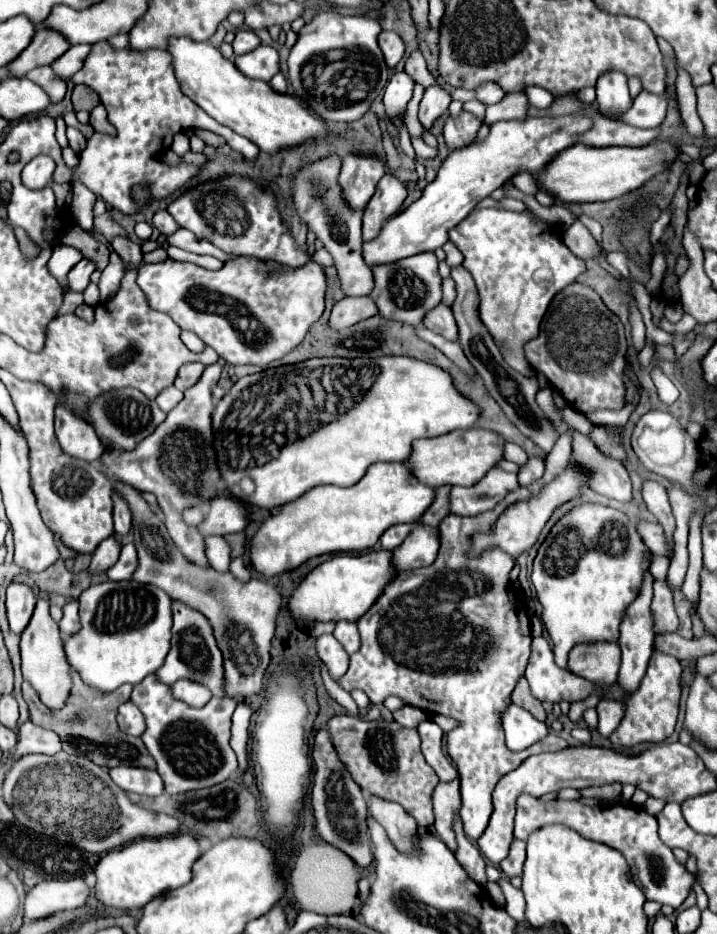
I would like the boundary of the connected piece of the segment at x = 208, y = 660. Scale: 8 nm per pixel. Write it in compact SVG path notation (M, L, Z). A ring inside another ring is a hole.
M174 602L174 628L172 628L172 650L164 662L164 666L156 672L156 676L164 684L174 684L176 680L188 678L200 684L206 684L214 696L224 696L220 686L224 684L224 672L222 672L222 654L216 646L216 640L212 636L212 628L208 626L208 620L200 616L196 610Z

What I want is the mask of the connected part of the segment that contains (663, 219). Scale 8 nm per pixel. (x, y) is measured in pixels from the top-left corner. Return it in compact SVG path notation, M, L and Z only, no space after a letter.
M664 210L664 212L660 214L660 218L652 224L652 228L650 228L650 242L652 242L654 246L660 244L660 240L662 240L662 236L664 236L664 230L666 230L668 222L670 222L670 212Z

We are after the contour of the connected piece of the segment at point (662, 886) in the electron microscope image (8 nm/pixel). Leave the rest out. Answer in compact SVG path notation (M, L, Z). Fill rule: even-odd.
M524 798L516 806L514 820L514 834L520 840L526 840L528 834L540 826L546 824L566 824L568 828L576 830L584 838L590 838L594 842L602 842L610 848L616 848L624 854L628 866L632 868L632 874L640 880L640 890L644 892L646 900L654 900L658 904L670 904L672 908L678 908L688 892L692 890L694 876L686 872L682 864L676 862L672 850L664 846L664 842L658 836L658 822L654 816L650 816L642 806L630 806L630 804L598 804L598 806L586 806L580 802L566 802L566 800L552 800L544 802L538 798Z

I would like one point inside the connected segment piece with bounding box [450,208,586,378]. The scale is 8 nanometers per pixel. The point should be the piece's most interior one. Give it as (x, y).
(519, 265)

